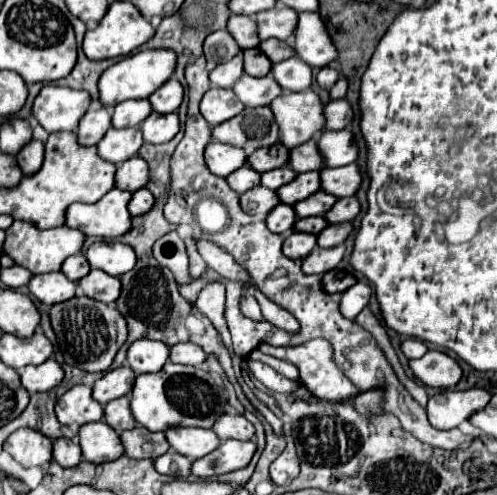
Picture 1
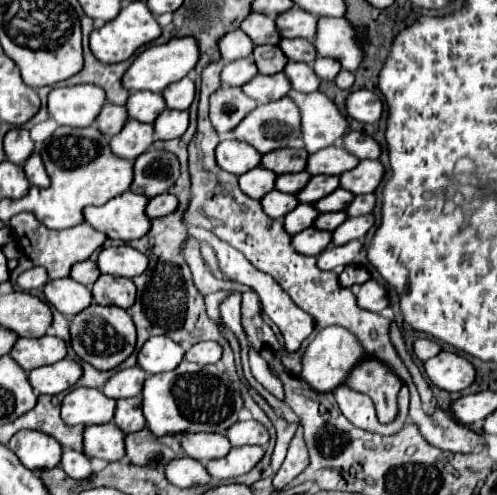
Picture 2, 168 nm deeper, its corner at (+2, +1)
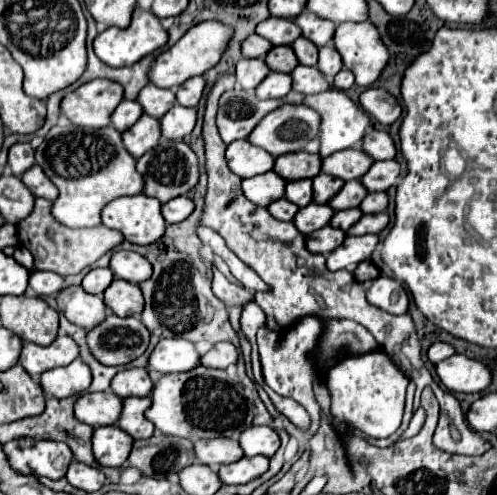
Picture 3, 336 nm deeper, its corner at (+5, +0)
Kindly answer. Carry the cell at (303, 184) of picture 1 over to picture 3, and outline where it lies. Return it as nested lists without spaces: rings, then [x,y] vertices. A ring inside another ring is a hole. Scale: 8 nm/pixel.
[[[326,173],[316,175],[312,181],[314,181],[314,203],[328,203],[344,185],[342,179],[330,177]]]

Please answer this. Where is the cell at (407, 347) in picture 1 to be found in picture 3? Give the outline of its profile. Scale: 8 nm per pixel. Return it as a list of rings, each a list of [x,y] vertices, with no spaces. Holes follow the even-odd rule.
[[[436,341],[436,343],[432,343],[430,345],[430,349],[428,349],[428,359],[432,361],[432,363],[438,363],[438,361],[444,361],[444,359],[448,359],[450,355],[454,355],[456,351],[454,351],[454,347],[450,347],[448,343],[442,343],[442,341]]]

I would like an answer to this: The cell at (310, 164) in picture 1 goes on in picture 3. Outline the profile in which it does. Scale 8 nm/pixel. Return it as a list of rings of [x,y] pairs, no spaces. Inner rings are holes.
[[[344,149],[322,159],[322,173],[350,181],[350,179],[362,177],[362,173],[370,169],[370,165],[372,165],[372,159],[364,151]]]

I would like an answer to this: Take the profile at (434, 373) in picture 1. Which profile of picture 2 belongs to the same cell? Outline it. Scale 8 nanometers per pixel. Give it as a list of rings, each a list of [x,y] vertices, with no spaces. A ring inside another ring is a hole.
[[[443,350],[425,362],[425,372],[435,386],[447,392],[461,392],[475,380],[475,368],[455,352]]]

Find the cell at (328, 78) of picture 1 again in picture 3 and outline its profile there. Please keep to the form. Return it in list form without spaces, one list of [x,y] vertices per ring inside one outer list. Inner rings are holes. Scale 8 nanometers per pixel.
[[[324,45],[320,49],[320,59],[318,59],[318,69],[324,73],[328,81],[334,79],[334,75],[342,69],[342,57],[334,49],[334,45]]]

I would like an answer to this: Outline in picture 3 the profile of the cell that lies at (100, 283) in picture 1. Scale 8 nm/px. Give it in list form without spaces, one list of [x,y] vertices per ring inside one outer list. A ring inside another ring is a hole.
[[[114,279],[108,285],[108,289],[104,291],[104,303],[118,317],[140,315],[144,309],[144,299],[142,299],[140,287],[134,283],[122,281],[122,279]]]

